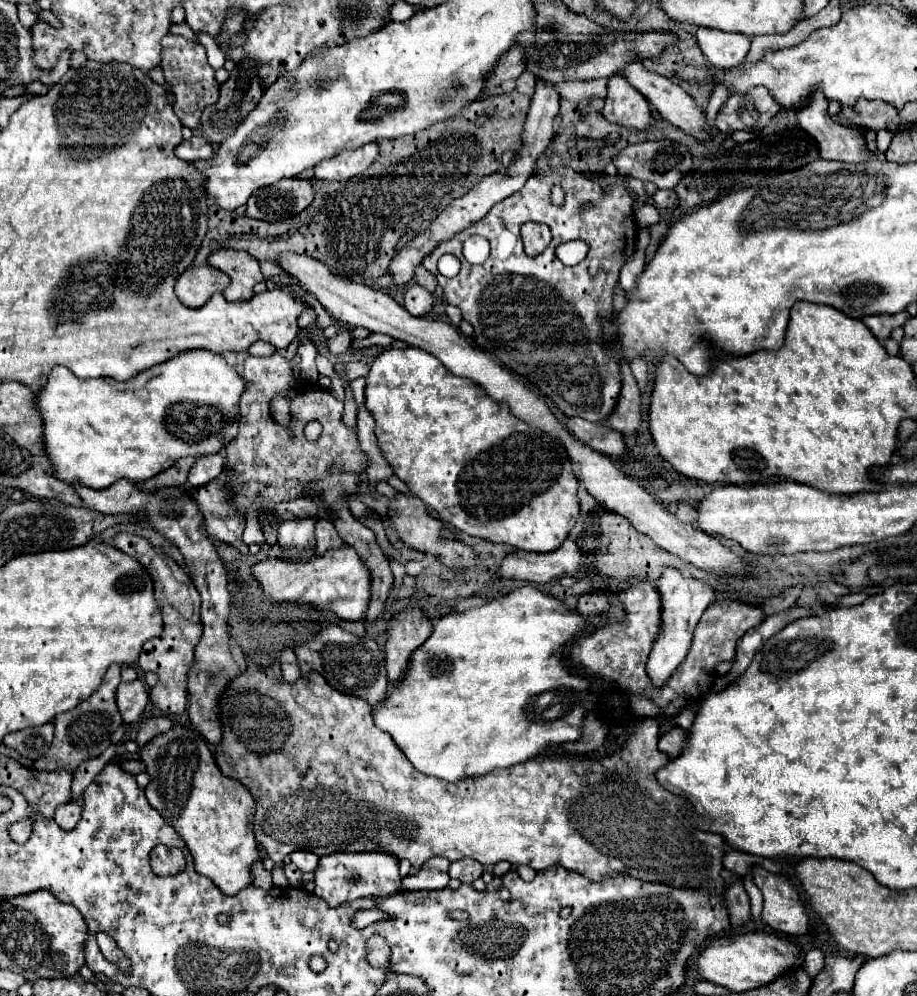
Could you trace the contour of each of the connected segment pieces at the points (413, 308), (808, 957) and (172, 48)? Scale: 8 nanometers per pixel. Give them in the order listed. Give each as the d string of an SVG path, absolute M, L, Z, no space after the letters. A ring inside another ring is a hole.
M413 285L407 293L405 293L405 301L403 301L405 309L409 309L411 315L415 317L423 317L431 311L431 305L433 305L433 297L427 289L419 287L419 285Z
M811 949L805 953L805 969L811 977L815 977L823 969L823 965L825 965L823 959L825 959L825 955L819 949Z
M167 34L161 40L161 46L161 67L165 71L165 81L175 97L173 109L185 127L197 129L203 109L215 103L219 97L219 83L215 79L215 69L207 63L205 47L201 43L189 41L180 35Z

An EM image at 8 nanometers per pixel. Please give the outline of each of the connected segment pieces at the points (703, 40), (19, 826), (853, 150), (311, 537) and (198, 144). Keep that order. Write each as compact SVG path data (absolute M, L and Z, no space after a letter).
M697 29L697 43L703 55L709 59L709 65L715 69L731 69L743 63L749 51L749 37L747 35L733 35L719 29Z
M21 819L17 823L13 823L13 841L17 843L25 843L31 835L31 821L29 819Z
M813 91L807 103L795 109L799 125L821 145L823 159L849 163L865 161L869 157L869 149L861 133L857 129L847 129L845 125L835 123L827 111L827 105L829 101L825 95L821 91Z
M293 519L279 525L279 547L313 553L315 551L315 519Z
M191 137L189 141L183 141L177 149L175 155L185 161L199 161L199 159L211 159L215 155L211 143L207 143L203 137Z

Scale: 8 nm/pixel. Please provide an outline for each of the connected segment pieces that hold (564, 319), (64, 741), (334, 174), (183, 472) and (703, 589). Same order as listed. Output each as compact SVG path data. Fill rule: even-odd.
M545 167L543 171L531 175L523 189L493 205L483 219L471 223L467 229L439 243L435 251L423 259L423 267L435 273L439 287L445 291L447 301L459 307L463 319L473 325L473 339L479 349L485 349L485 353L501 361L513 373L525 377L545 397L549 397L567 417L603 421L609 415L609 409L613 409L613 401L617 401L617 393L621 389L621 375L613 351L615 339L605 339L601 319L613 319L613 291L619 283L621 267L635 255L635 243L637 225L633 215L633 197L625 185L613 185L613 189L605 193L605 189L597 181L587 179L569 167ZM553 185L561 185L565 189L565 205L561 207L551 205L549 195ZM583 203L593 203L593 209L579 211ZM525 221L545 223L553 231L551 245L537 257L529 257L523 251L519 227ZM471 235L481 235L491 243L491 255L483 265L471 265L461 253L463 241ZM573 239L585 241L589 245L589 253L585 261L577 263L575 267L567 267L557 259L555 249L561 243ZM445 253L455 255L461 261L461 271L453 279L447 279L437 271L437 261Z
M111 665L105 673L105 681L99 687L97 693L93 693L89 699L81 701L75 709L65 711L55 717L55 739L51 743L49 753L45 753L43 759L35 761L37 771L69 771L73 773L85 759L99 757L109 745L111 735L123 725L121 711L115 701L115 691L121 683L121 665Z
M367 143L359 149L341 151L335 157L321 161L315 167L315 177L325 181L347 181L355 175L361 175L375 159L379 157L379 145Z
M187 457L187 459L179 459L175 461L169 469L161 471L157 477L151 477L149 481L139 483L143 489L159 489L165 485L183 485L187 481L187 473L193 467L193 463L197 461L197 457Z
M667 567L663 571L663 575L657 581L657 589L663 597L663 617L661 617L663 621L661 621L661 633L653 643L653 651L649 655L647 675L653 679L655 685L663 685L671 677L671 673L677 669L677 665L685 659L693 639L693 629L699 623L707 605L715 599L715 589L705 581L683 577L681 571L675 567Z

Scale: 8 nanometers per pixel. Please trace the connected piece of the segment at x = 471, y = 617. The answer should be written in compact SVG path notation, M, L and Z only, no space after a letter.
M533 585L515 589L509 595L499 595L499 597L487 599L483 605L467 609L463 613L443 615L435 621L435 627L433 627L433 633L429 635L429 639L419 649L415 649L415 653L411 655L405 675L397 683L391 683L385 701L381 701L373 707L374 723L393 737L397 747L405 753L405 757L411 761L411 765L415 769L419 769L425 775L449 781L449 783L457 783L457 781L471 779L471 777L481 777L499 767L519 765L531 757L539 757L541 753L545 753L547 749L551 749L555 745L561 745L565 741L575 741L581 735L581 723L583 723L585 709L591 709L593 703L597 701L597 697L589 693L589 681L585 677L581 677L577 673L569 673L569 669L565 669L565 665L561 663L561 655L563 655L563 647L567 645L567 641L573 639L579 631L583 631L583 627L585 627L585 621L575 613L575 609L565 609L561 605L561 601L541 593Z

